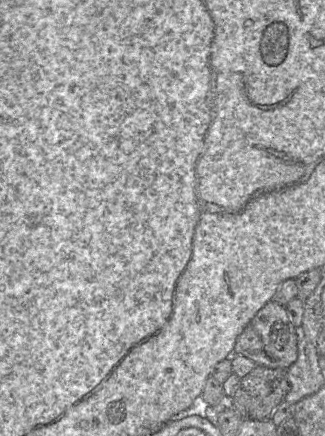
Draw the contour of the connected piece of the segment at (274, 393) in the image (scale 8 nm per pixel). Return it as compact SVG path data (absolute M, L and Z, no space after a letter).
M257 365L241 378L230 404L243 419L267 420L290 390L287 369Z

